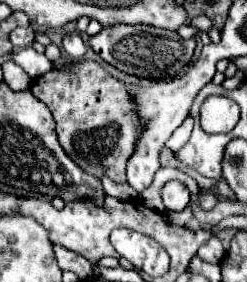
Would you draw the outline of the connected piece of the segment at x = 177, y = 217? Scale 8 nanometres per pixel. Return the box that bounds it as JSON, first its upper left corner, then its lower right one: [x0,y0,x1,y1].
[166,204,201,231]

